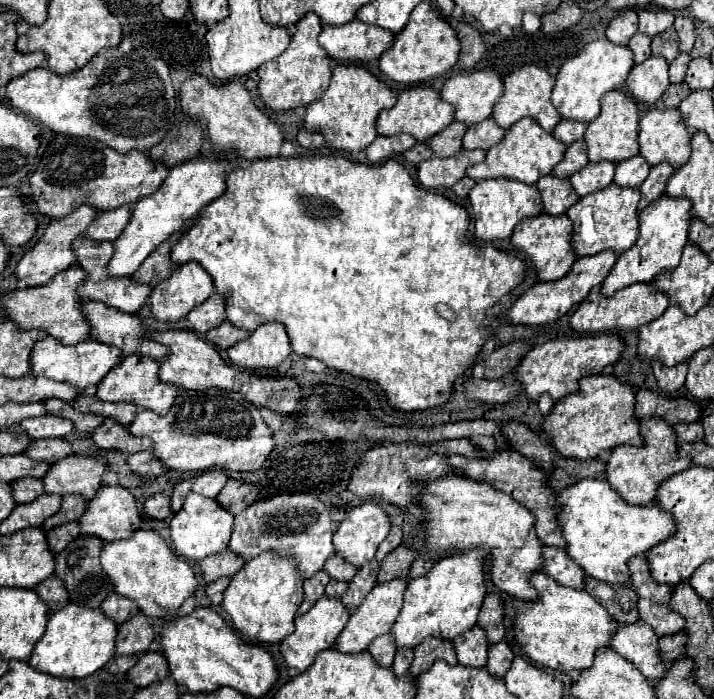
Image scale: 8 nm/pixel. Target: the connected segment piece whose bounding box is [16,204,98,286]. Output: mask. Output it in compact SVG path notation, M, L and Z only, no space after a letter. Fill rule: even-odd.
M82 204L80 208L76 208L76 212L72 212L72 216L52 220L50 226L46 228L44 236L36 242L36 246L30 252L26 252L22 256L22 260L18 262L18 268L16 268L18 280L24 286L42 286L42 284L50 282L64 268L74 266L78 262L78 258L76 258L76 254L72 250L72 242L86 232L86 228L96 220L96 216L98 216L98 210L96 208L92 208L88 204Z

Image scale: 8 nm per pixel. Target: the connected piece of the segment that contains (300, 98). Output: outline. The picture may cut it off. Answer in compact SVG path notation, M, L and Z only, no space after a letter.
M308 12L308 16L304 16L298 24L296 24L296 32L292 36L290 46L284 50L284 54L280 54L274 60L264 62L258 68L258 92L262 102L272 108L272 110L292 110L298 106L308 106L312 102L316 102L324 90L330 86L330 78L332 78L332 68L330 68L330 56L328 52L318 44L318 34L322 32L322 22L314 12Z

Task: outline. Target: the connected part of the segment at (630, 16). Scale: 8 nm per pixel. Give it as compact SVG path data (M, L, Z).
M626 10L626 12L620 12L610 22L606 30L606 38L614 44L628 44L636 30L638 30L638 16L634 10Z

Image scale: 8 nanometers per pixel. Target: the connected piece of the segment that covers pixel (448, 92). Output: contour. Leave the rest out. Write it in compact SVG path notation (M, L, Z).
M488 70L464 72L450 76L440 94L454 106L456 120L472 126L490 118L494 104L504 94L504 80Z

